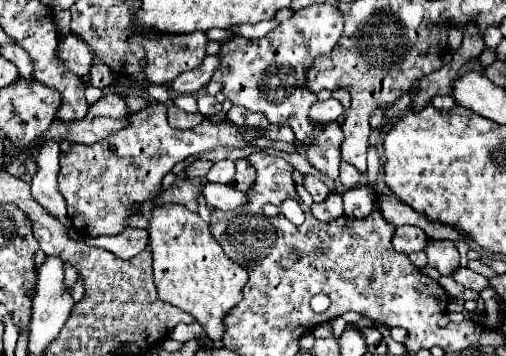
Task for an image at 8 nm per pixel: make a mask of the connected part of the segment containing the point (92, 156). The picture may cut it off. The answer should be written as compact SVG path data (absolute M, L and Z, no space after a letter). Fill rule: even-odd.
M164 104L134 114L134 124L126 132L104 140L104 146L86 146L86 154L60 154L58 190L68 204L68 216L74 228L84 236L116 236L128 226L128 218L138 214L146 200L152 200L162 190L162 178L174 164L200 152L226 146L246 148L252 140L262 138L260 130L234 126L226 118L220 124L202 120L196 128L174 130L166 122ZM132 206L138 206L134 210Z

